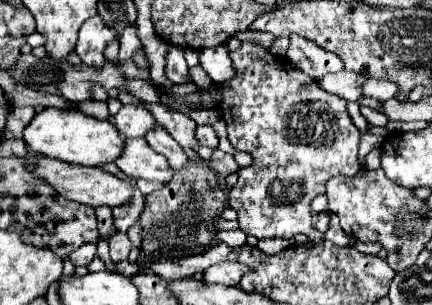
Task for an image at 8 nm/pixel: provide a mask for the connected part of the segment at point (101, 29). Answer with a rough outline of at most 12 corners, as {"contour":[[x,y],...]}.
{"contour":[[100,17],[88,19],[76,53],[86,65],[104,63],[104,47],[118,37]]}

